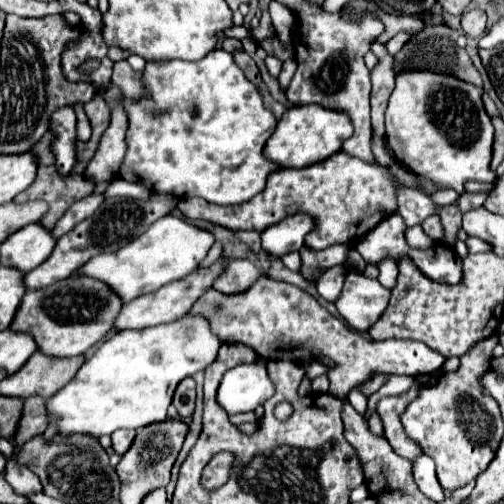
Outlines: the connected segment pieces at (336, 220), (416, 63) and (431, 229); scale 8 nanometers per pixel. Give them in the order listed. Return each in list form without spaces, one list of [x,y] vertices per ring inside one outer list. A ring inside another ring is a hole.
[[[336,152],[334,156],[312,164],[308,168],[288,168],[276,170],[268,176],[266,188],[256,194],[252,200],[234,204],[234,206],[218,206],[210,204],[204,198],[184,198],[178,202],[178,210],[190,220],[206,220],[218,226],[224,226],[232,232],[238,230],[256,230],[262,232],[268,226],[280,222],[282,218],[298,212],[310,214],[316,222],[314,230],[306,236],[304,246],[312,250],[322,250],[332,246],[334,242],[356,242],[360,240],[366,230],[372,230],[382,218],[396,212],[396,198],[394,198],[394,184],[388,178],[388,170],[398,178],[400,184],[410,188],[420,188],[426,192],[438,190],[432,182],[414,172],[406,170],[402,164],[392,164],[390,168],[378,168],[372,164],[362,162],[360,158]]]
[[[426,26],[422,32],[414,34],[404,48],[394,56],[394,74],[402,74],[402,72],[412,72],[412,70],[430,70],[436,74],[446,74],[446,76],[454,76],[458,80],[470,82],[478,88],[482,88],[482,78],[476,72],[468,52],[464,48],[460,48],[456,44],[458,32],[448,28],[448,26]]]
[[[432,214],[430,218],[426,218],[426,222],[422,222],[422,228],[428,236],[434,236],[434,238],[442,236],[442,224],[440,224],[438,214]]]

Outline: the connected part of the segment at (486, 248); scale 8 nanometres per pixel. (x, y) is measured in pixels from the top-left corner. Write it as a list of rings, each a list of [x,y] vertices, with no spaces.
[[[472,236],[468,238],[466,246],[468,246],[470,254],[478,254],[478,252],[492,252],[492,246],[490,246],[488,242],[484,242],[484,240],[480,240],[480,238],[472,238]]]

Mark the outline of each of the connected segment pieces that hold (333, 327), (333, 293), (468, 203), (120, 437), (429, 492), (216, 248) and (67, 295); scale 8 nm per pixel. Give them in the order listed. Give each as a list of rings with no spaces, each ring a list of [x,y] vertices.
[[[260,276],[250,290],[240,294],[222,294],[208,288],[194,302],[188,314],[202,314],[222,342],[244,344],[266,360],[292,360],[304,364],[318,358],[330,358],[336,367],[327,374],[330,380],[328,392],[335,396],[348,396],[358,382],[364,382],[380,372],[420,376],[432,374],[444,364],[444,358],[434,354],[434,350],[430,350],[424,342],[366,340],[360,332],[346,328],[342,320],[334,318],[326,308],[322,308],[314,296],[294,284],[278,282],[270,276]]]
[[[334,266],[330,270],[326,270],[322,274],[322,278],[316,282],[318,286],[318,294],[328,300],[328,302],[336,302],[340,292],[342,292],[342,282],[346,276],[346,268],[344,266]]]
[[[464,192],[464,194],[456,200],[456,204],[458,204],[460,212],[468,212],[468,210],[472,210],[472,208],[482,206],[484,200],[486,200],[486,196],[488,196],[488,194],[470,194],[470,192]]]
[[[116,430],[110,438],[112,438],[112,450],[116,452],[116,454],[124,454],[128,448],[130,448],[130,444],[132,444],[132,440],[134,440],[134,430]]]
[[[422,454],[422,460],[414,462],[414,480],[418,484],[418,488],[428,496],[432,498],[434,502],[440,502],[444,500],[444,494],[442,494],[442,486],[436,478],[436,472],[434,472],[434,460],[426,454]]]
[[[215,242],[211,249],[209,250],[206,258],[200,264],[202,268],[208,268],[212,265],[217,259],[219,259],[223,254],[222,245],[220,242]]]
[[[70,276],[46,290],[26,292],[14,322],[10,324],[12,332],[28,332],[38,350],[48,358],[70,358],[84,354],[90,346],[100,342],[106,332],[112,328],[112,322],[122,308],[122,302],[108,286],[94,282],[92,278]]]

